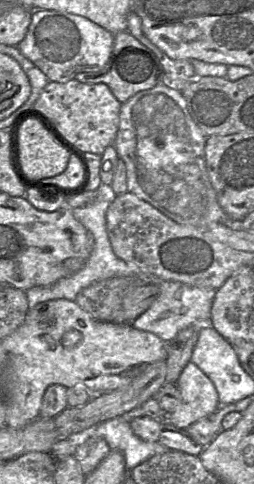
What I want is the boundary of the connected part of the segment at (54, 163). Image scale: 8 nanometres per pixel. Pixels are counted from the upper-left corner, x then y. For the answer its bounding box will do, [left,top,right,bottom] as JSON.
[19,119,70,183]

